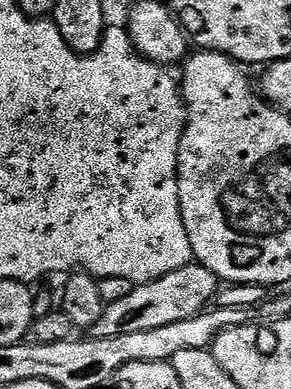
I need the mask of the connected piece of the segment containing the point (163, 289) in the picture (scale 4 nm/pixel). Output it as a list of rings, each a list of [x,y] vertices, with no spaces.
[[[198,262],[186,264],[181,266],[181,270],[173,270],[173,274],[165,274],[148,284],[137,284],[127,297],[106,305],[101,318],[97,318],[89,330],[90,339],[117,338],[121,334],[157,330],[161,326],[170,326],[172,322],[185,322],[185,318],[193,318],[200,312],[208,311],[220,287],[219,277],[213,275],[206,266]]]

